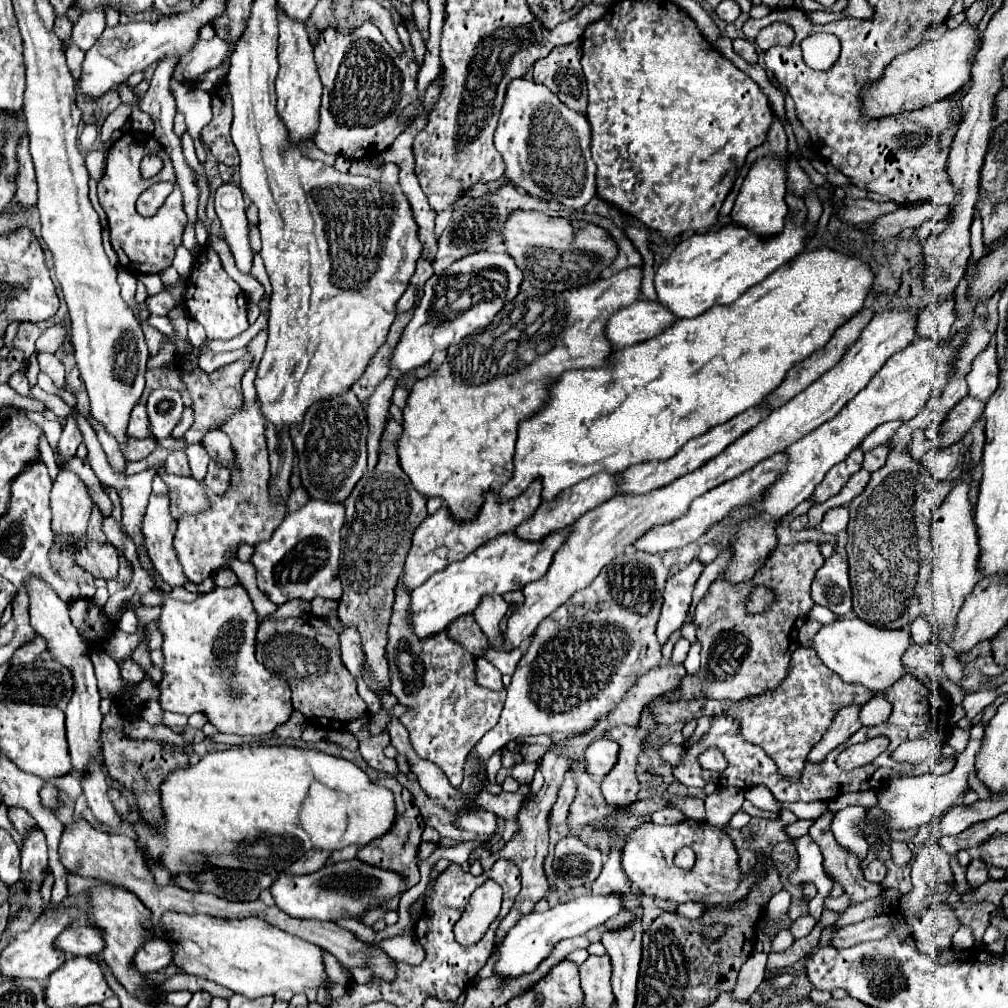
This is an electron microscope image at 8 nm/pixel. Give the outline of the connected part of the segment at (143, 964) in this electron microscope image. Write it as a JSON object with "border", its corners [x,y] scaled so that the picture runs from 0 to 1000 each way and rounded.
{"border":[[[151,931],[141,940],[137,940],[131,956],[139,966],[149,966],[165,960],[171,954],[169,935],[165,931]]]}

